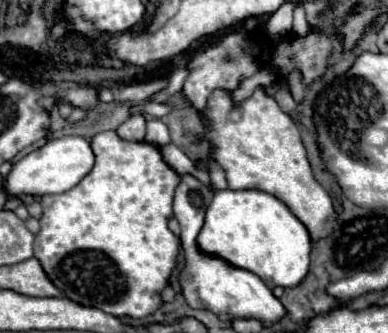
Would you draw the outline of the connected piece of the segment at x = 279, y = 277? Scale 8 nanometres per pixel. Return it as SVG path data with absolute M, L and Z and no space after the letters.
M218 190L206 210L206 222L198 234L200 250L228 260L232 266L254 272L268 288L294 288L310 268L312 240L306 226L284 202L260 190Z

